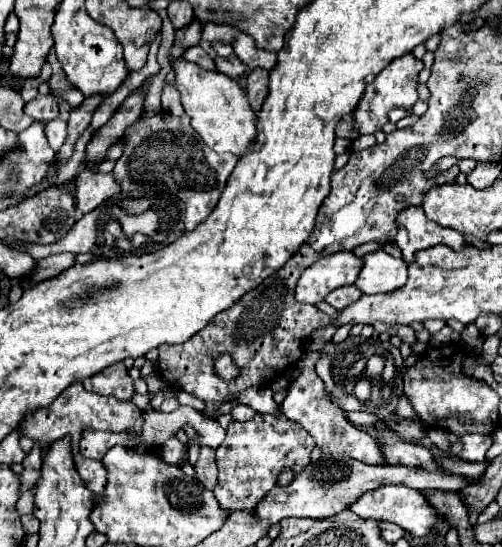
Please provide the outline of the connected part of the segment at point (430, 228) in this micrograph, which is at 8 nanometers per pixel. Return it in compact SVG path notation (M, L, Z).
M422 206L402 208L400 216L396 216L396 226L398 226L398 236L394 242L402 250L406 262L414 260L416 250L424 250L436 244L446 244L454 250L460 250L464 246L464 236L460 232L430 222L424 216Z

